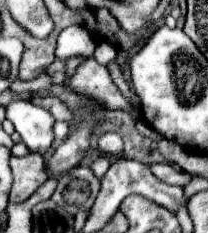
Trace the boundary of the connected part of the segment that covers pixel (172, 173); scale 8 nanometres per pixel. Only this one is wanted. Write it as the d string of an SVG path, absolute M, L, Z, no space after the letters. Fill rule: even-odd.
M163 162L163 164L151 164L149 170L151 170L159 180L163 180L163 182L167 182L167 184L177 184L177 186L185 186L185 184L189 182L189 178L191 178L187 172L177 170L175 166L171 166L171 164L167 164L167 162Z

